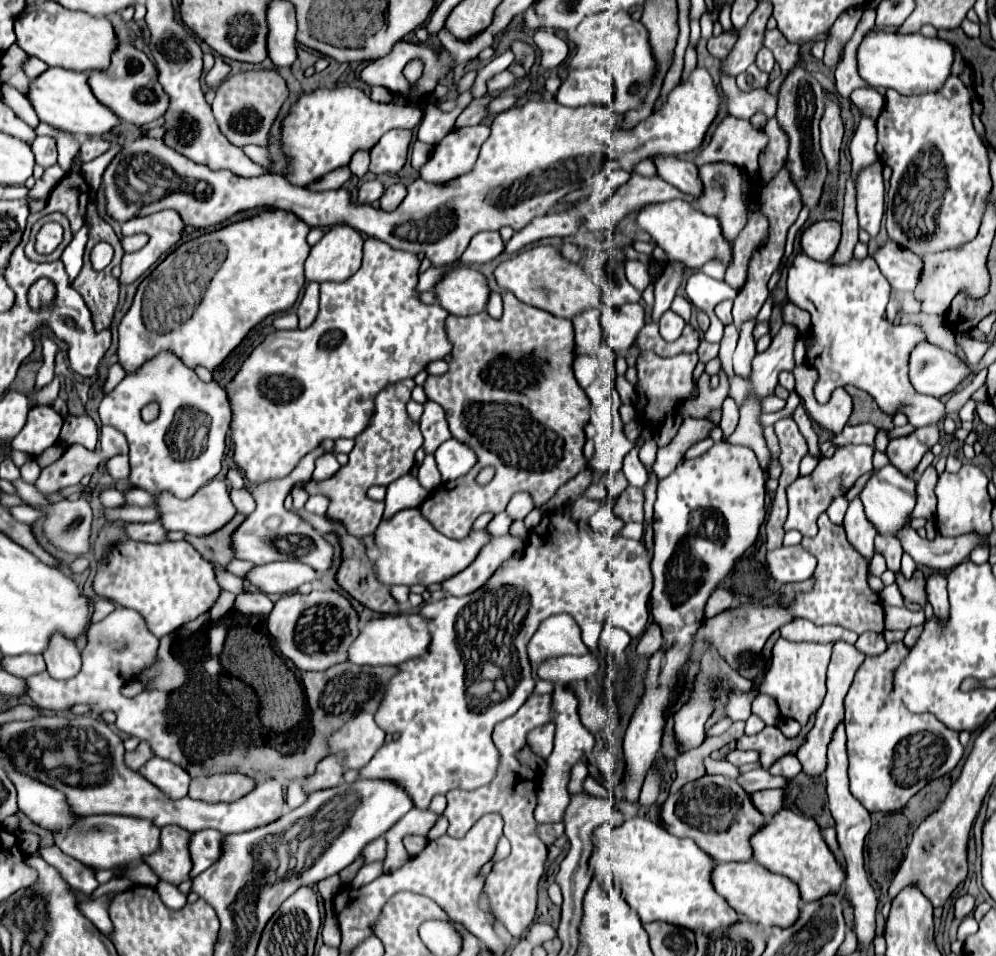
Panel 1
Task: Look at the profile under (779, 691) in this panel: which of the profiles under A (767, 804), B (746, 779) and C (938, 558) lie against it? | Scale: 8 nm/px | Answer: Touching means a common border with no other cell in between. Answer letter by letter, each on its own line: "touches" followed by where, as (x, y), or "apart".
A: apart
B: apart
C: apart

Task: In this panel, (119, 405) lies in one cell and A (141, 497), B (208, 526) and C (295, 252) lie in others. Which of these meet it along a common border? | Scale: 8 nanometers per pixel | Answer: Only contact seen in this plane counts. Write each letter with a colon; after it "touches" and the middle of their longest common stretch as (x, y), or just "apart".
A: touches (142, 489)
B: touches (186, 497)
C: touches (158, 354)

